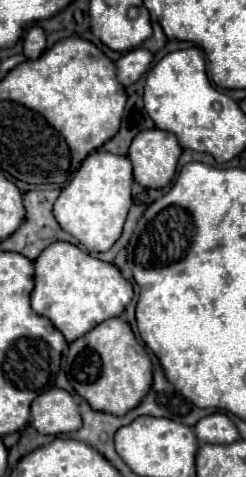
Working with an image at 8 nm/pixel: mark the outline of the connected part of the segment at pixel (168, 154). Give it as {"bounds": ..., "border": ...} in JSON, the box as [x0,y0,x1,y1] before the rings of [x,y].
{"bounds":[128,128,182,188],"border":[[[158,128],[144,130],[134,138],[128,158],[134,166],[134,180],[146,188],[164,188],[176,174],[182,146],[176,136]]]}

